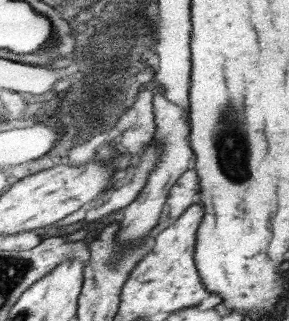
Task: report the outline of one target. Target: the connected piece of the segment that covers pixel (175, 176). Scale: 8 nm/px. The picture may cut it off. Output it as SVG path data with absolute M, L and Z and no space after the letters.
M156 89L154 93L154 113L157 134L155 134L153 141L163 145L163 156L155 164L155 168L151 170L147 186L137 196L137 200L124 210L121 229L119 229L119 242L125 244L125 246L137 246L159 224L165 213L165 206L169 200L171 189L177 184L179 177L189 170L189 160L194 154L190 142L191 126L187 124L185 108L171 102L169 97L165 96L165 92Z

